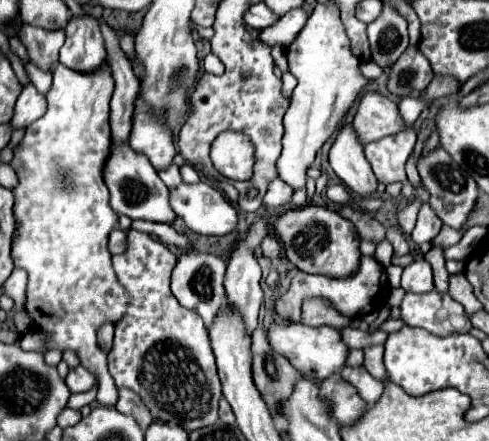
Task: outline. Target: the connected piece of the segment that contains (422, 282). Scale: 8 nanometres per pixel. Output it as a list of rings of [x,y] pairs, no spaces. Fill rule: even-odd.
[[[425,258],[413,260],[405,270],[403,270],[403,278],[401,278],[401,286],[405,288],[405,292],[415,292],[415,294],[423,294],[433,290],[433,272],[431,272],[431,264]]]

